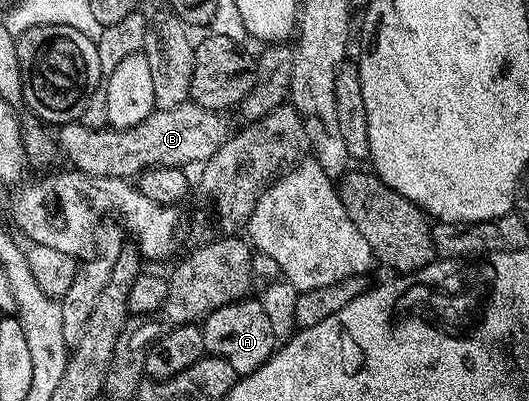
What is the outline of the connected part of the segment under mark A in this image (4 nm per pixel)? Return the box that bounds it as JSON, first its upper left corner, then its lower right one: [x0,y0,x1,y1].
[200,298,278,376]

